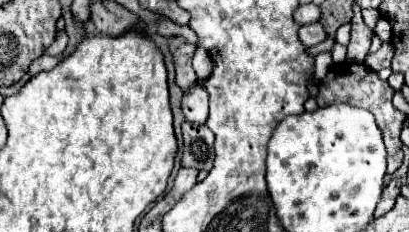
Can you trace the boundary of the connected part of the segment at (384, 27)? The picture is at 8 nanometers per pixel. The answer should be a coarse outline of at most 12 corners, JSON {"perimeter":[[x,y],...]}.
{"perimeter":[[388,19],[376,23],[374,35],[390,41],[392,25]]}

